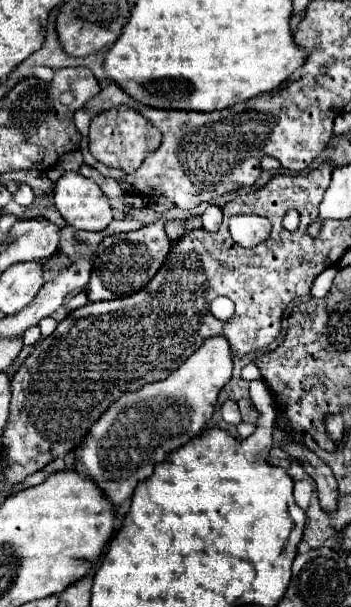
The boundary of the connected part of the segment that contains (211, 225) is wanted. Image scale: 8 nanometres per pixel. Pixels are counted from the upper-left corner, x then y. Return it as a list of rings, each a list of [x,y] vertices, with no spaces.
[[[208,205],[208,209],[202,213],[204,229],[214,233],[214,231],[218,231],[220,223],[222,223],[222,209],[218,205]]]

